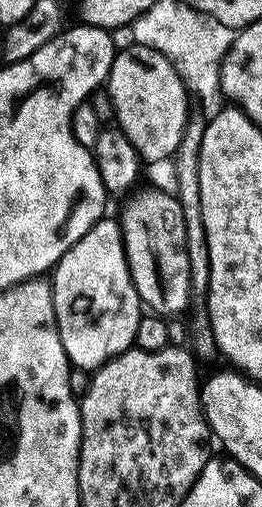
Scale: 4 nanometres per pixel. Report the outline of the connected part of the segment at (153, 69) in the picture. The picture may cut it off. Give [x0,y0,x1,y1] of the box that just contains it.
[107,44,191,162]

